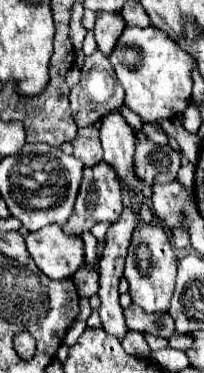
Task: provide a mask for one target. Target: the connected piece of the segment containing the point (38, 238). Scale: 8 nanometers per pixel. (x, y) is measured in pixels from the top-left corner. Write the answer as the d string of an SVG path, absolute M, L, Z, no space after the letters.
M47 225L25 237L35 265L49 279L67 279L85 263L83 241L61 233L59 225Z

